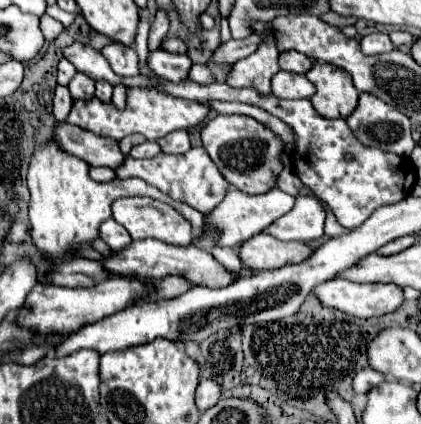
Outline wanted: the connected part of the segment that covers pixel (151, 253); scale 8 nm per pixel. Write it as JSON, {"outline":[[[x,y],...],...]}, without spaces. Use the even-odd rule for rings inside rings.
{"outline":[[[154,238],[134,240],[126,248],[112,252],[112,256],[104,256],[100,264],[114,274],[138,274],[138,276],[152,276],[152,278],[164,274],[180,274],[200,286],[210,286],[210,288],[228,286],[234,280],[232,272],[226,270],[222,264],[218,264],[208,250],[198,250],[196,246],[172,246]]]}

